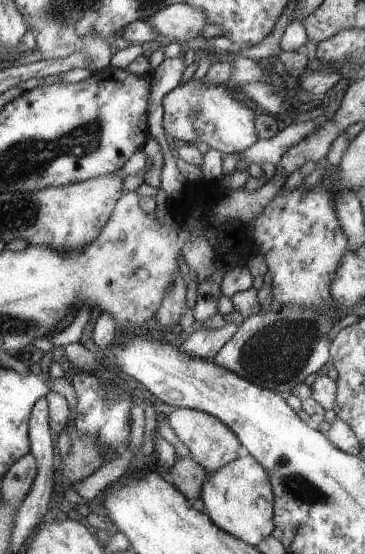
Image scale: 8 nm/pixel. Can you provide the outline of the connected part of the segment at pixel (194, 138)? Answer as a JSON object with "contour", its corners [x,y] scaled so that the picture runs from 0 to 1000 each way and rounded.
{"contour":[[[523,141],[490,152],[447,175],[447,231],[460,244],[479,247],[488,258],[540,262],[567,258],[575,267],[603,271],[614,285],[644,274],[660,278],[710,253],[696,236],[696,200],[647,179],[647,157],[630,146],[595,150],[562,141]]]}

